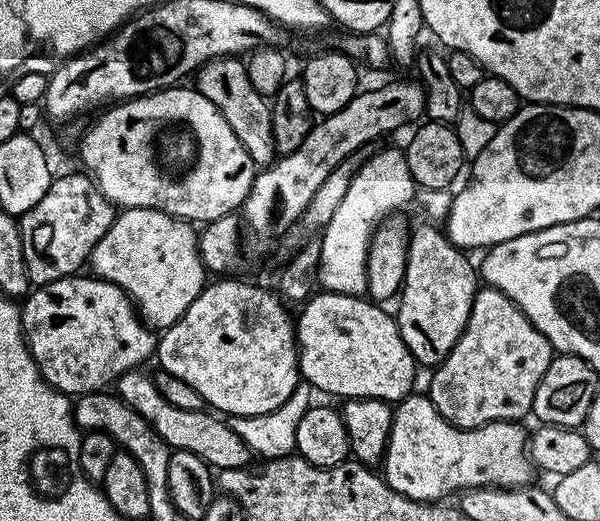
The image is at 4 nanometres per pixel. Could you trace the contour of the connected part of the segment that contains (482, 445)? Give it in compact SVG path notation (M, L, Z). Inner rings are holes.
M412 393L407 398L399 400L398 403L394 404L393 410L395 416L393 417L393 425L391 426L389 441L387 442L387 454L383 456L381 464L381 474L386 479L387 484L397 493L414 499L417 503L430 503L432 501L446 500L446 495L453 494L452 496L454 496L456 493L462 493L472 487L501 487L510 489L513 487L525 487L532 482L531 471L533 472L533 464L529 450L529 435L526 430L523 432L522 426L524 424L522 422L486 423L480 427L454 427L448 419L441 417L441 413L432 405L430 398L426 394L418 395L418 393Z

